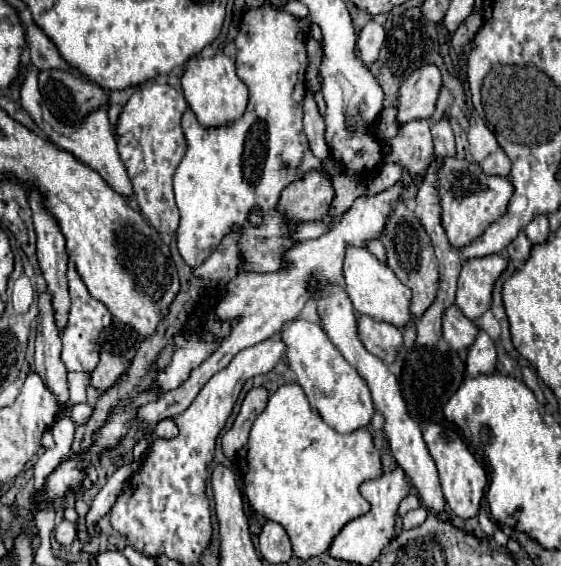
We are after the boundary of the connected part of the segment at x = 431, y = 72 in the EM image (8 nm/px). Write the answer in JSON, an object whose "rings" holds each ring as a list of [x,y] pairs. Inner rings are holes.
{"rings":[[[434,65],[414,71],[398,91],[396,123],[404,125],[414,119],[430,119],[438,99],[440,83],[440,71]]]}

